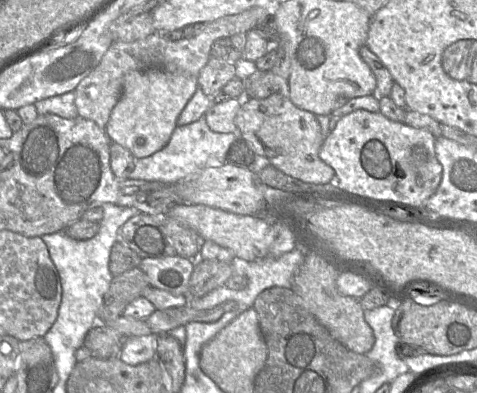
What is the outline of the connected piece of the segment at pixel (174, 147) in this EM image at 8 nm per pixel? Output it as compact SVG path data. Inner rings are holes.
M204 116L190 124L176 126L168 144L163 149L151 156L135 160L130 179L175 184L207 167L218 167L225 164L230 146L240 138L241 134L238 130L230 133L212 131Z

